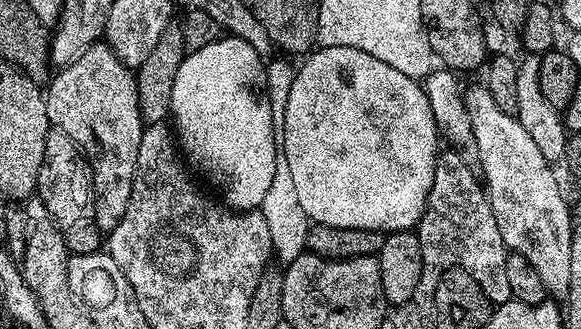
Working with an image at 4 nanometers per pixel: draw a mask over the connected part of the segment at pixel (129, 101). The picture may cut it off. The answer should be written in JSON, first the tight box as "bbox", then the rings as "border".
{"bbox":[44,43,147,235],"border":[[[105,43],[92,45],[83,55],[83,59],[64,66],[58,73],[61,74],[57,78],[54,76],[48,82],[49,89],[47,85],[44,90],[49,123],[50,126],[60,127],[81,148],[81,152],[87,155],[93,170],[93,183],[96,186],[93,220],[101,228],[102,234],[108,235],[121,222],[127,211],[127,203],[131,199],[131,191],[135,183],[139,143],[143,143],[147,124],[145,118],[141,116],[137,78],[134,70],[120,61]]]}

